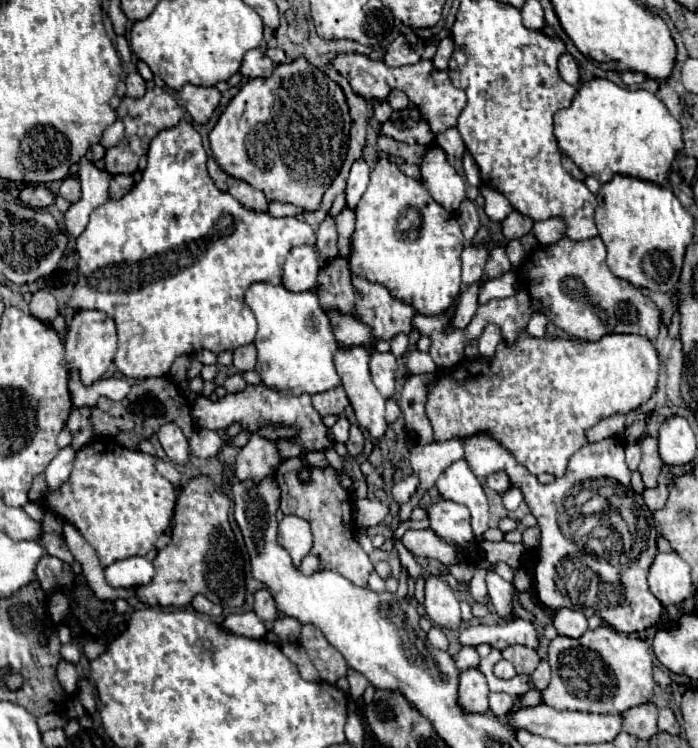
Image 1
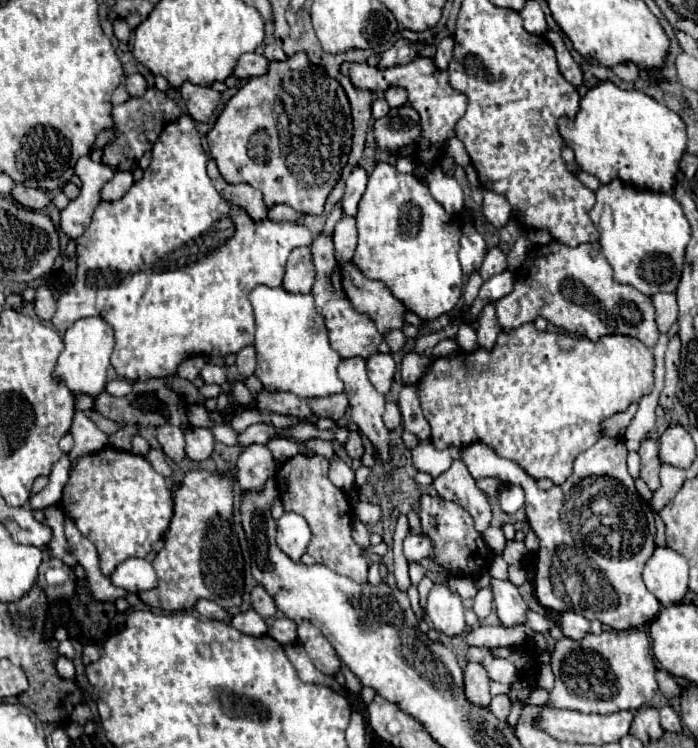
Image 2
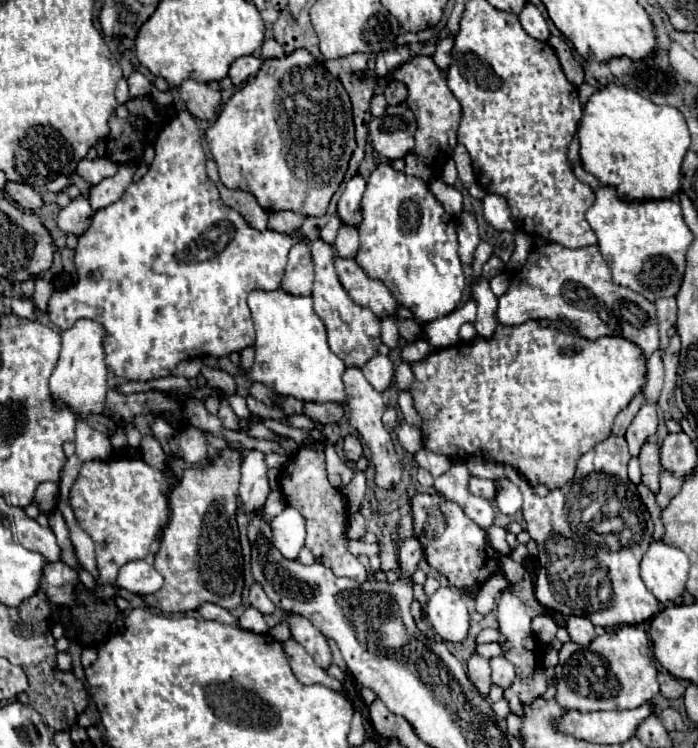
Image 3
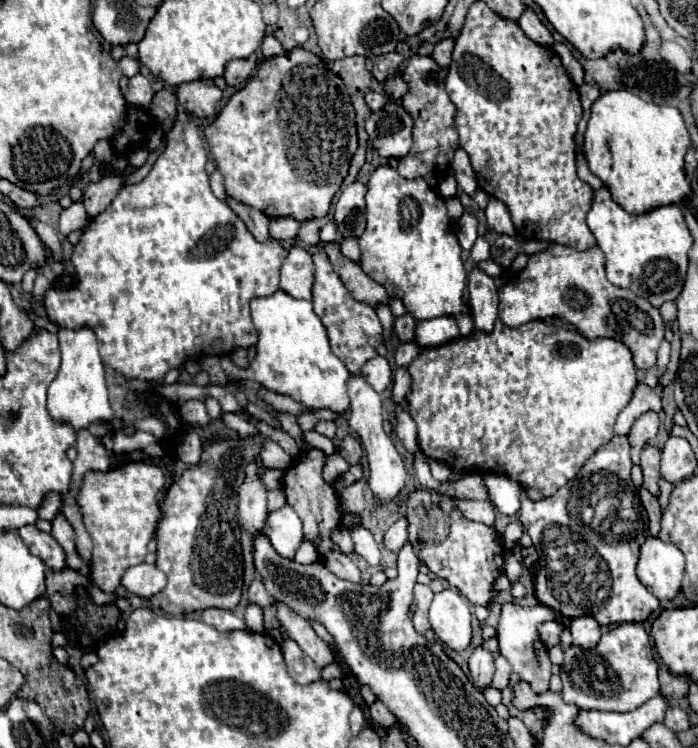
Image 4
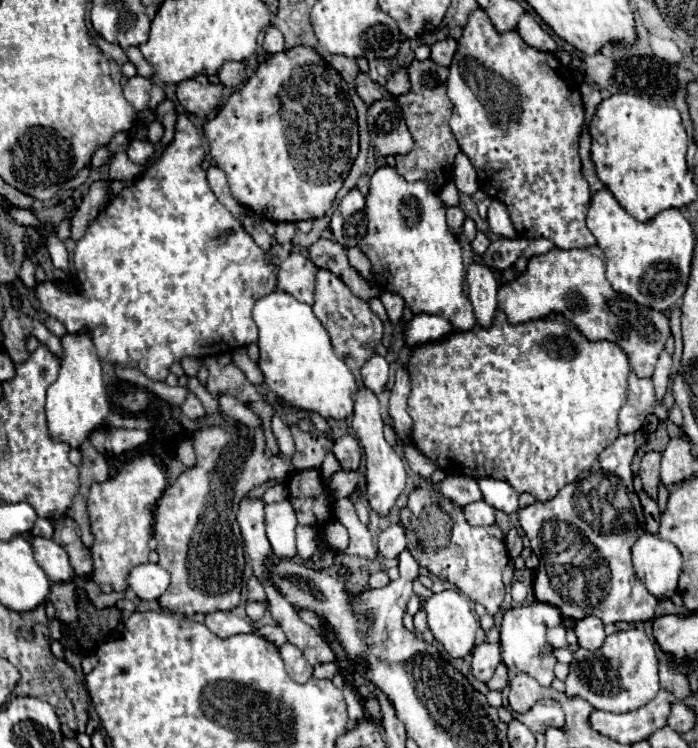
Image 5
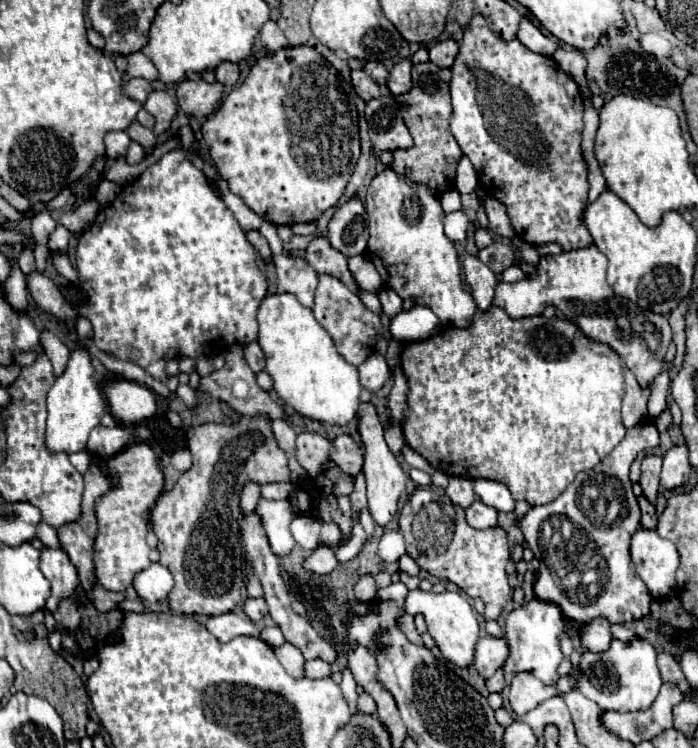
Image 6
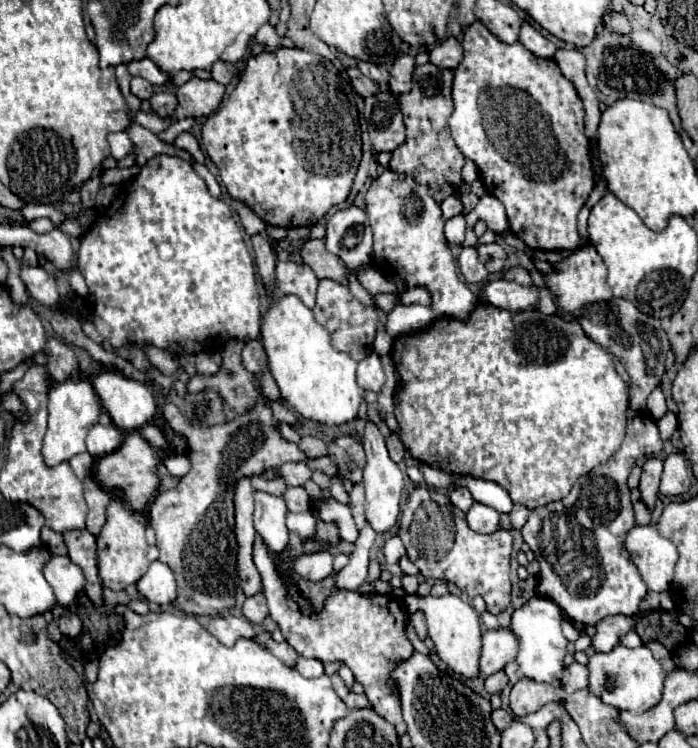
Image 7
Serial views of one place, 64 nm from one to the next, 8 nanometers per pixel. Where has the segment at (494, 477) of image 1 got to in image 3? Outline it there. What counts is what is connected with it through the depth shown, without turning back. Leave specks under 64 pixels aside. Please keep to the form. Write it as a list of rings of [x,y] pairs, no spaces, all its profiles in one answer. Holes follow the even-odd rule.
[[[470,478],[470,492],[476,492],[476,496],[484,496],[486,500],[492,500],[496,496],[496,484],[492,480],[484,478]]]

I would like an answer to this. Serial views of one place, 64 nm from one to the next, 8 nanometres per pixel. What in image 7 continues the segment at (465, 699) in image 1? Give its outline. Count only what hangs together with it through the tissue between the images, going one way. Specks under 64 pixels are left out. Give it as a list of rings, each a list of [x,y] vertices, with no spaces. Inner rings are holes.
[[[494,630],[484,632],[482,636],[482,652],[480,652],[480,672],[484,676],[496,674],[508,662],[516,658],[516,636],[510,630]]]

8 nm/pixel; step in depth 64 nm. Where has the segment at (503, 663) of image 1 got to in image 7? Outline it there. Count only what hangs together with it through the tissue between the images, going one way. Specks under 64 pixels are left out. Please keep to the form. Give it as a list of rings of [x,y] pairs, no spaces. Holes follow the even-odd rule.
[[[502,670],[486,678],[486,690],[488,690],[490,694],[500,694],[506,684],[508,684],[508,676],[504,676]]]

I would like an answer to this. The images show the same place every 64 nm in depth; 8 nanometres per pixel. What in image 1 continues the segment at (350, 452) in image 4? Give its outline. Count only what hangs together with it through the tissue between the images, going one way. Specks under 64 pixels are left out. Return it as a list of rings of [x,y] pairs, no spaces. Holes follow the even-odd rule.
[[[350,426],[350,438],[346,442],[346,448],[348,448],[348,454],[352,458],[356,458],[356,456],[362,454],[362,450],[364,450],[364,436],[362,436],[362,432],[360,432],[358,426]]]

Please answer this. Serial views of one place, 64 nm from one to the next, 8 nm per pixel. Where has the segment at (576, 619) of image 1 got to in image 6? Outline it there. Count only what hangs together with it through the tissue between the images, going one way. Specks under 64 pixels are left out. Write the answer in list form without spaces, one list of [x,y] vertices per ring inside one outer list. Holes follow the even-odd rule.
[[[594,618],[592,622],[588,622],[580,628],[580,640],[582,640],[582,646],[590,652],[608,650],[608,644],[612,640],[610,622],[604,618]]]

